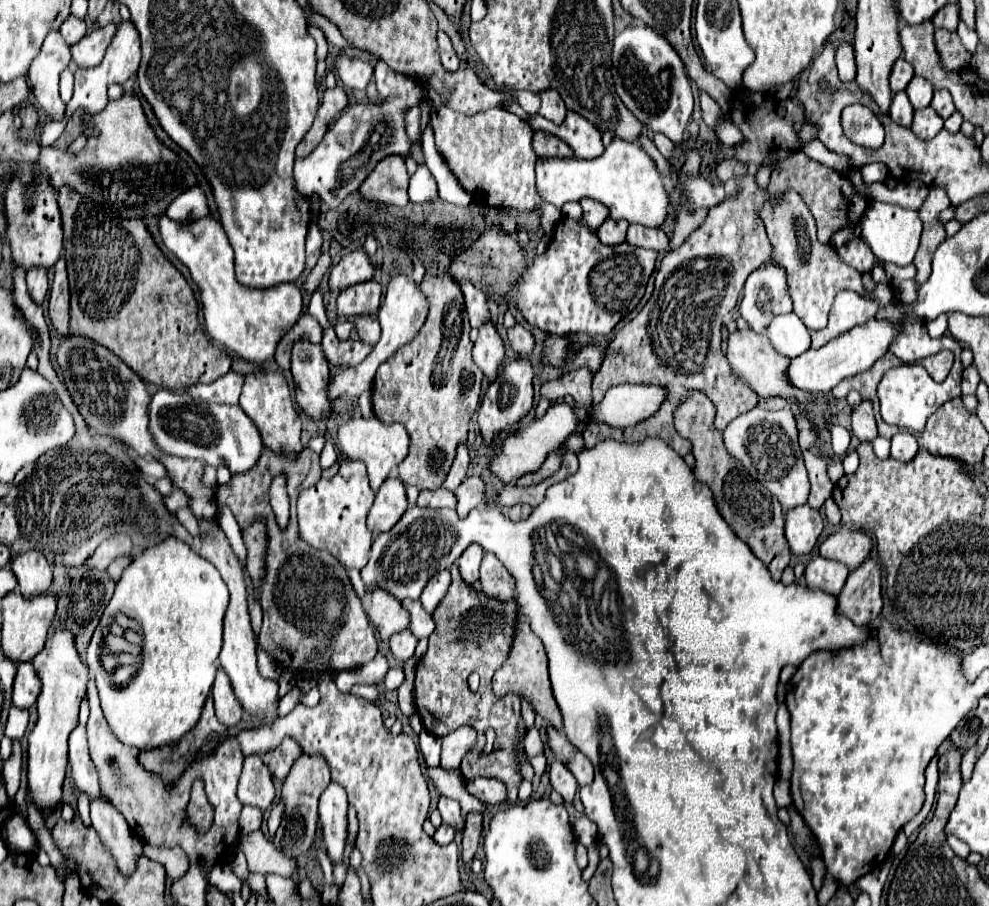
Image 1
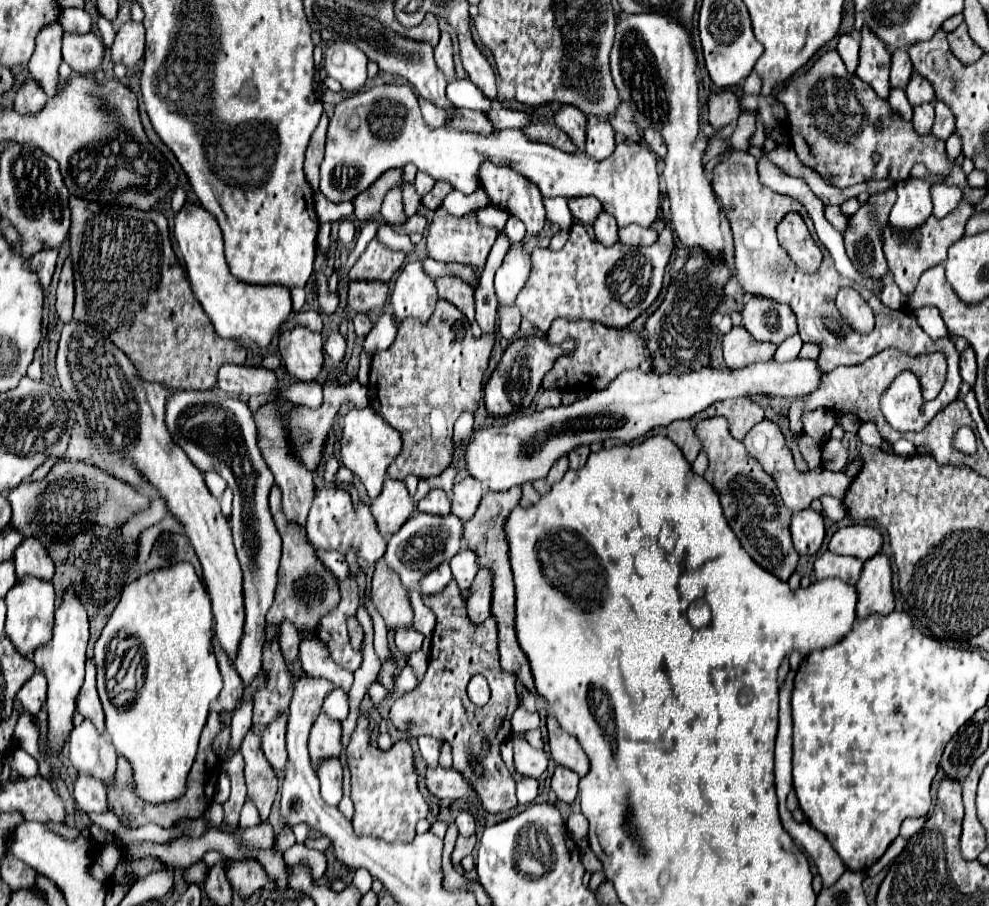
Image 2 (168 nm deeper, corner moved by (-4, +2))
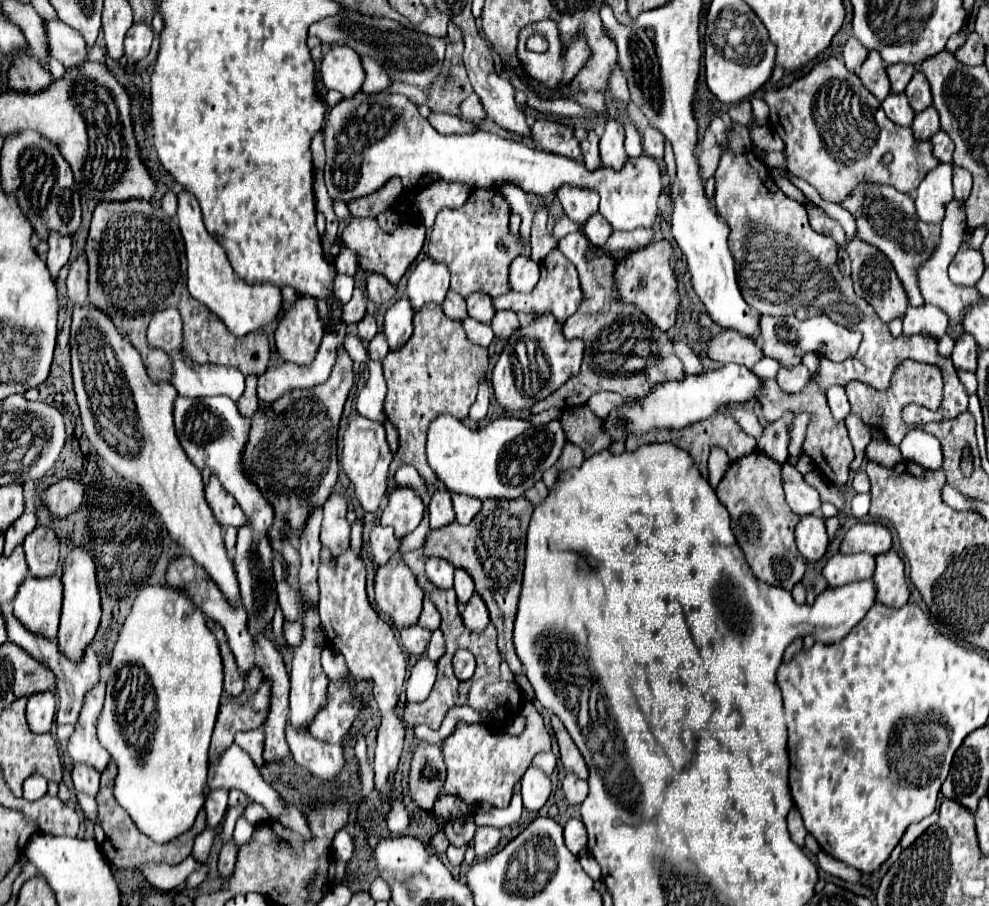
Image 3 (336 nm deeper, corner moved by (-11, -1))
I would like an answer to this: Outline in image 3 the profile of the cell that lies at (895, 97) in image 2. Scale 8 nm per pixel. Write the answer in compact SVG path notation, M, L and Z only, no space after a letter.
M890 94L882 102L882 108L892 122L896 122L900 126L912 126L912 120L914 120L916 114L914 114L912 106L908 104L906 94Z

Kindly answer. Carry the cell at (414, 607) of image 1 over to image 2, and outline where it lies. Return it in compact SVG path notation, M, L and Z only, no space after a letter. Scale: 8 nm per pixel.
M413 591L411 593L411 607L413 607L413 629L417 629L419 633L423 633L425 637L431 637L433 629L435 629L435 615L429 607L423 605L423 599L421 599L421 593L419 591Z

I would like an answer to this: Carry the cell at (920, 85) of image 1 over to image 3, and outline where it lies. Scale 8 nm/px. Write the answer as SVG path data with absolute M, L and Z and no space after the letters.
M922 72L914 74L914 78L910 80L910 84L906 88L906 96L908 96L910 106L914 108L914 112L922 112L922 110L932 106L930 84L928 84L928 80L926 80L926 76Z

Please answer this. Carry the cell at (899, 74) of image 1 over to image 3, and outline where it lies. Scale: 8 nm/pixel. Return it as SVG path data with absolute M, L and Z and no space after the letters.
M890 64L886 70L888 70L892 92L904 92L908 82L912 80L912 76L916 72L916 66L912 66L912 64Z

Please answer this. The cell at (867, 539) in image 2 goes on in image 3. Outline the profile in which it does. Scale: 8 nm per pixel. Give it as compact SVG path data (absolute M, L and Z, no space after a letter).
M858 522L846 532L840 552L844 554L868 552L872 556L878 556L891 548L892 536L886 526L882 526L878 522Z

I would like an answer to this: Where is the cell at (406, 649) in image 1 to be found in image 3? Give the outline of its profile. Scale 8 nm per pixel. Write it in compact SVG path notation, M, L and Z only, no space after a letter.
M414 624L414 626L402 628L402 632L400 632L400 642L402 642L402 646L404 646L412 656L422 656L422 654L426 652L426 648L428 648L430 636L432 636L430 630L424 630L422 626Z

